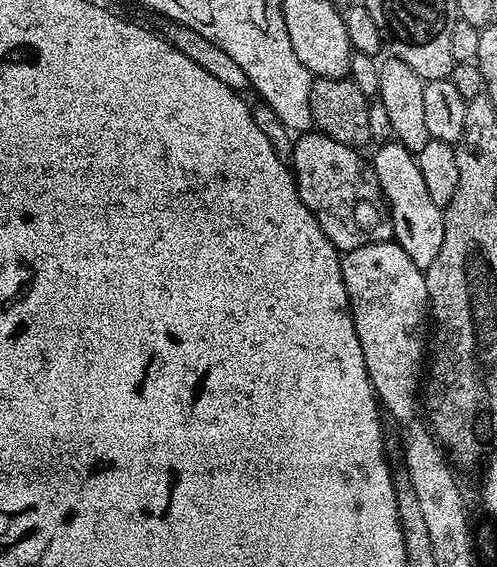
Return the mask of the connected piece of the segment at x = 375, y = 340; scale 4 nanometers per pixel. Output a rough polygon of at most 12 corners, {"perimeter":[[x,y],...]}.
{"perimeter":[[397,241],[342,257],[368,379],[413,422],[428,353],[425,272]]}

